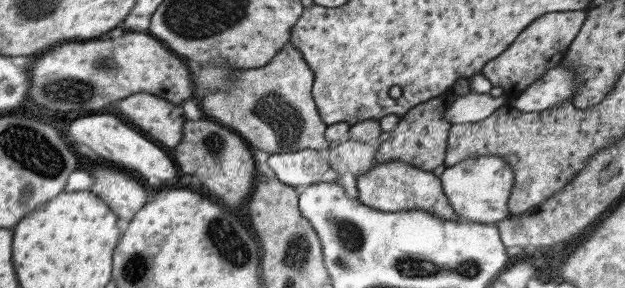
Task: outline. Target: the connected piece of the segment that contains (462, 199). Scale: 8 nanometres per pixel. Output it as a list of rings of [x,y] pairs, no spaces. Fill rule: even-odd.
[[[501,156],[463,158],[460,163],[446,167],[440,175],[440,180],[447,200],[464,221],[496,225],[511,215],[508,204],[511,189],[515,185],[515,174],[509,163]]]

